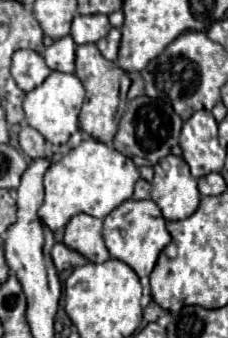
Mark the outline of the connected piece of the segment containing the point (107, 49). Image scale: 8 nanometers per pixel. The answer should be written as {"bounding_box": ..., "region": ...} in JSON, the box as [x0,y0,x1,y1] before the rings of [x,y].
{"bounding_box":[97,28,121,60],"region":[[[111,28],[109,34],[97,42],[97,48],[101,50],[101,54],[103,54],[107,60],[115,60],[115,58],[117,58],[119,40],[121,40],[121,30],[119,30],[119,28]]]}

